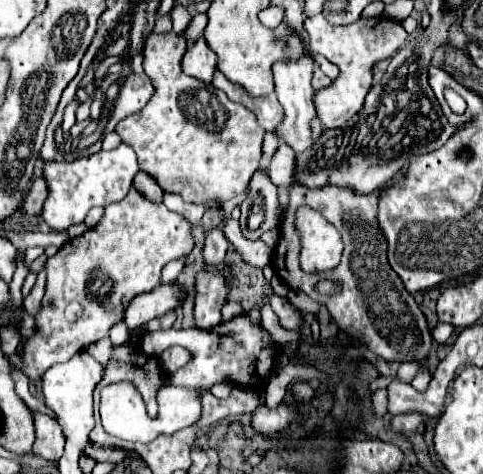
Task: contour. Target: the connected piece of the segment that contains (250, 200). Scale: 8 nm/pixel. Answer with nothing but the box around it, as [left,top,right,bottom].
[240,170,278,240]

